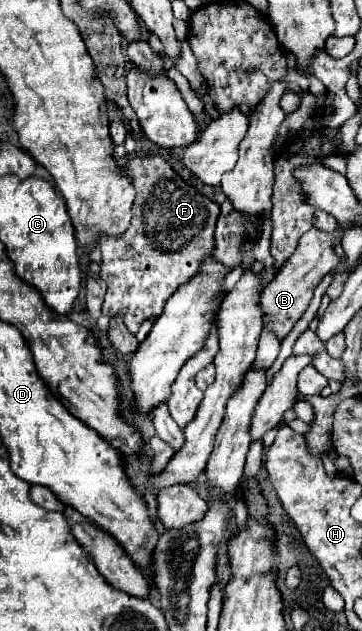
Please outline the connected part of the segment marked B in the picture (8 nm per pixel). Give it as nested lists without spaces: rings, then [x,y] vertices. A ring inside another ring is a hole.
[[[311,228],[311,232],[307,232],[299,240],[299,246],[297,246],[295,254],[281,266],[277,276],[263,290],[263,294],[261,294],[263,328],[277,334],[279,340],[283,340],[291,332],[293,324],[307,310],[307,306],[313,298],[313,290],[319,284],[319,280],[341,262],[341,258],[333,252],[333,246],[339,244],[339,240],[341,240],[341,236],[323,234],[317,228]]]

